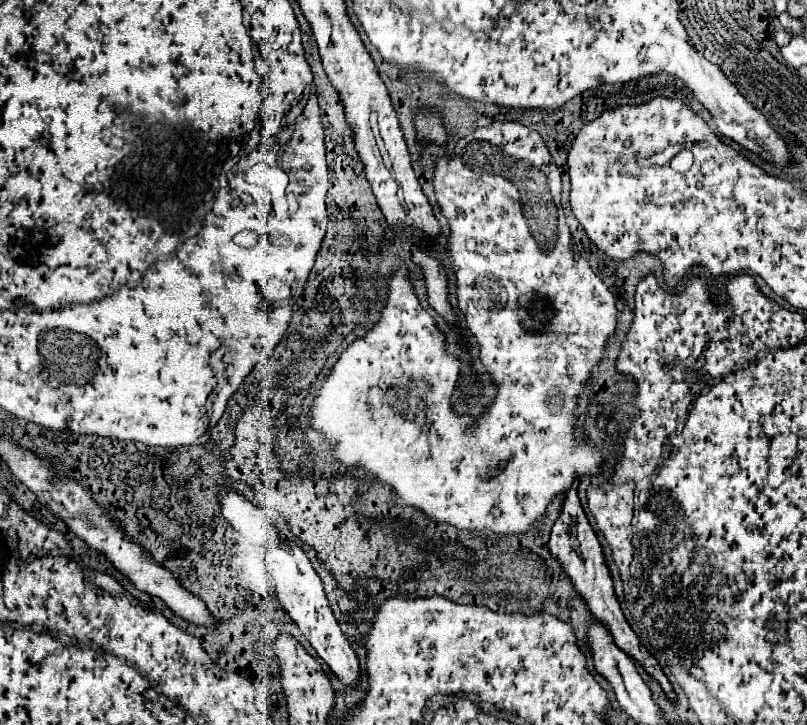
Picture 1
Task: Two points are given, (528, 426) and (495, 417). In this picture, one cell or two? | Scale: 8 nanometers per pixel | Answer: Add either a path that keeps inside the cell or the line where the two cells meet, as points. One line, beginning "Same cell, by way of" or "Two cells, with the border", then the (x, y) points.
Same cell, by way of (509, 424)

